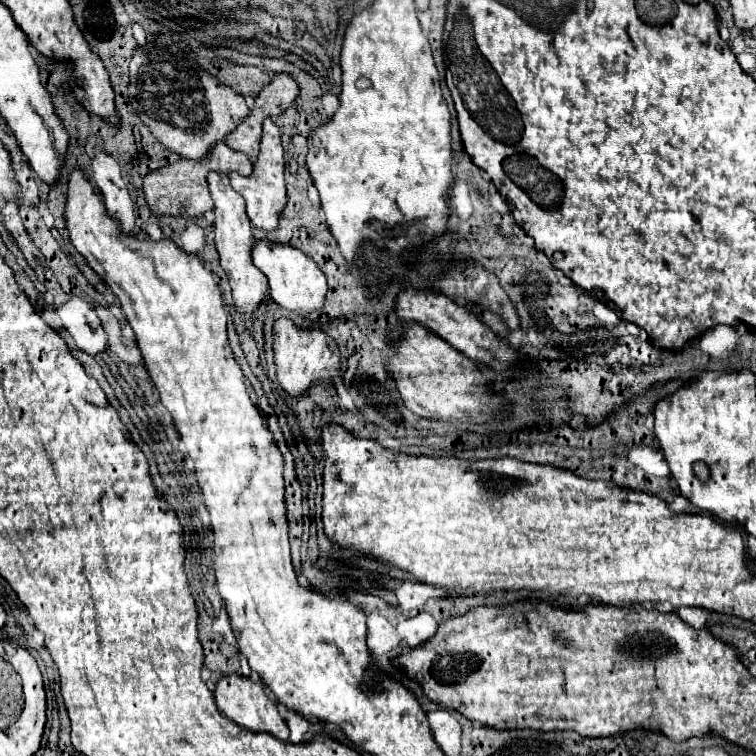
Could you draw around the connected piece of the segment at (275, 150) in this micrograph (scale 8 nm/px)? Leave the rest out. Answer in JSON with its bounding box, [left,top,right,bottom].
[230,119,286,229]

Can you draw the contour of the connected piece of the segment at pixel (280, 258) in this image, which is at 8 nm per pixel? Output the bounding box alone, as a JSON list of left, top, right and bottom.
[252,239,328,313]

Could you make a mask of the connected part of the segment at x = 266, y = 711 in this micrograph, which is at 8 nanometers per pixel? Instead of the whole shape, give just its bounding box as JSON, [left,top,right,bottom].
[214,673,288,741]

